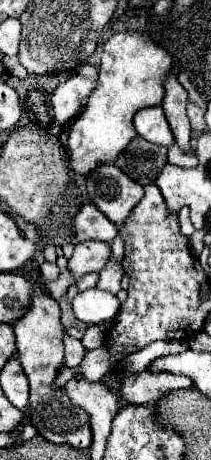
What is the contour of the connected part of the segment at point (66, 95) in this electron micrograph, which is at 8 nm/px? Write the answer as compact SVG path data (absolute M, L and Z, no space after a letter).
M78 73L60 83L50 97L54 107L54 121L64 125L76 117L80 113L80 105L90 97L92 87L96 87L96 81L90 81Z

